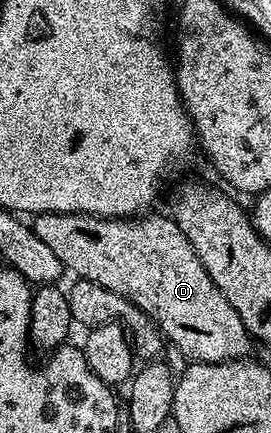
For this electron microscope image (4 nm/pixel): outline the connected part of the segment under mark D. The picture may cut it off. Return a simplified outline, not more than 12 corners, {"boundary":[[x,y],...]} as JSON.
{"boundary":[[43,213],[35,237],[194,363],[250,354],[168,214]]}

